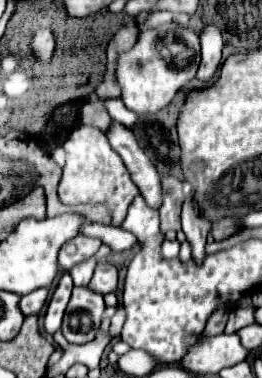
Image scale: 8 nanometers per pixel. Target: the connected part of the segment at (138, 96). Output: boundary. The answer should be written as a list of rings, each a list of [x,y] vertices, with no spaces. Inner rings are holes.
[[[171,20],[155,28],[145,28],[139,32],[139,40],[135,42],[135,46],[117,56],[115,78],[121,88],[121,100],[135,114],[157,112],[171,104],[175,94],[191,84],[197,74],[197,66],[199,36],[191,26],[183,26]]]

